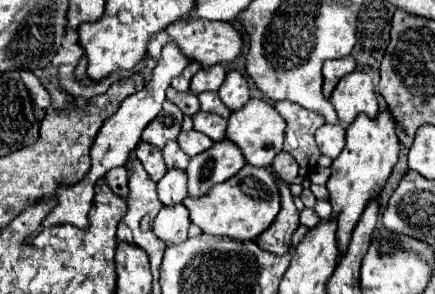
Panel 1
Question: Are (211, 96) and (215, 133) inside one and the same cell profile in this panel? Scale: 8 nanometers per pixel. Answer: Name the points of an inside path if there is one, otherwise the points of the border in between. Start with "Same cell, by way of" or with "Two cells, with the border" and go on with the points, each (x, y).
Two cells, with the border (200, 110), (205, 111), (209, 114), (221, 115), (222, 117), (224, 117), (224, 119), (227, 120)

